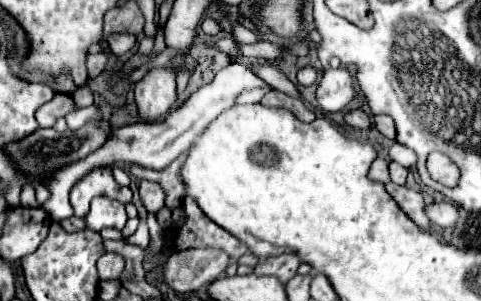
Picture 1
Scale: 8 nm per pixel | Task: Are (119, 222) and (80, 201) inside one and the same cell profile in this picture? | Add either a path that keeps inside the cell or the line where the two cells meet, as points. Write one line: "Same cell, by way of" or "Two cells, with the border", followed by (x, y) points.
Two cells, with the border (85, 219), (86, 215), (89, 213), (91, 202), (96, 197), (106, 196), (107, 198), (118, 200), (119, 202), (122, 202), (125, 205)

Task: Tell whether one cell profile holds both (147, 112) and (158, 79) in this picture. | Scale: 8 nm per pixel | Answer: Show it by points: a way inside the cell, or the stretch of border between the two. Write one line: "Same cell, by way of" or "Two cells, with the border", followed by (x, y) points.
Same cell, by way of (145, 106)

